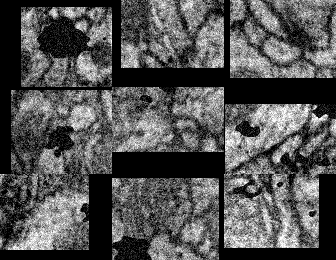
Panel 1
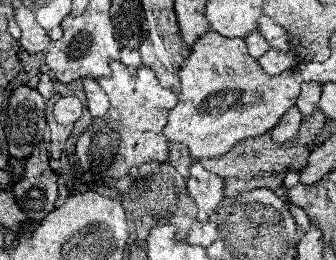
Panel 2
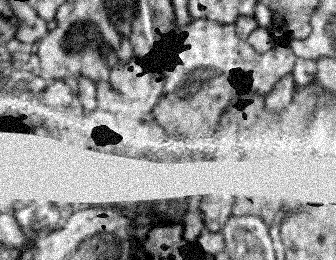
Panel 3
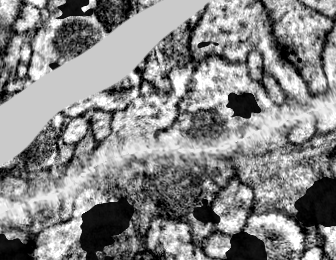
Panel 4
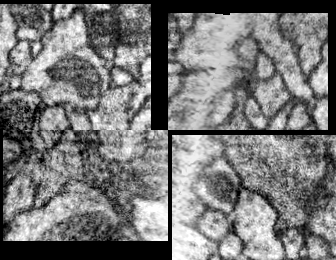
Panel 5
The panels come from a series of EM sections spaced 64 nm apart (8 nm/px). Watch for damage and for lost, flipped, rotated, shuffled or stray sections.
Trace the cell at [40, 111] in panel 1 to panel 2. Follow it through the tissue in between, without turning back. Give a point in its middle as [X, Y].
[26, 122]

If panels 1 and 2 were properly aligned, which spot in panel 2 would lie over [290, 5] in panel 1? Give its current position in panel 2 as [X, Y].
[296, 20]

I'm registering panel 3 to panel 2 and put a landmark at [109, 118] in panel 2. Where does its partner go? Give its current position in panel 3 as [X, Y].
[101, 112]

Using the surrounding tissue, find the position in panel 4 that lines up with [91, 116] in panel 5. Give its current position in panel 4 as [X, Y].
[115, 120]

